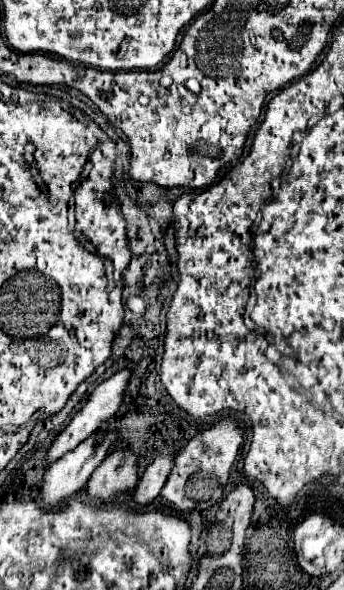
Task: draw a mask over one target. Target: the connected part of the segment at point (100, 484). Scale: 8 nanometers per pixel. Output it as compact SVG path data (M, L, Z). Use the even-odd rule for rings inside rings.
M129 448L113 450L87 482L87 494L109 502L117 492L137 484L137 454Z

